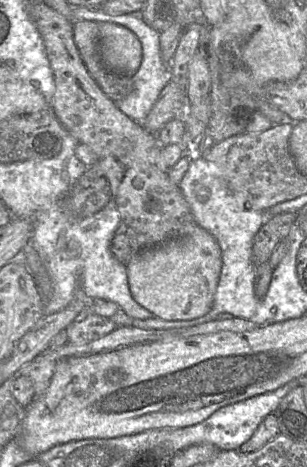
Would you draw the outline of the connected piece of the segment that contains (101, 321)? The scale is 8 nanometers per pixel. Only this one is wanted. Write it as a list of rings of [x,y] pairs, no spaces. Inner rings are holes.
[[[90,314],[85,320],[74,321],[66,328],[68,343],[84,345],[108,335],[116,328],[110,318]]]

